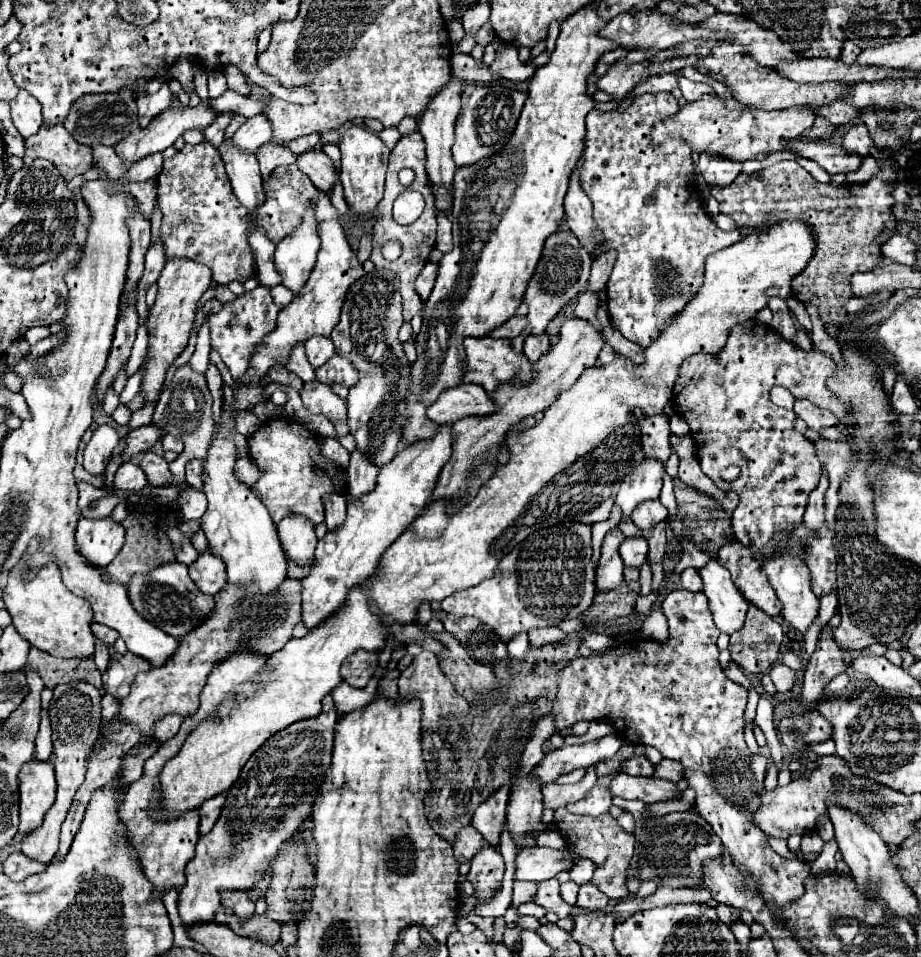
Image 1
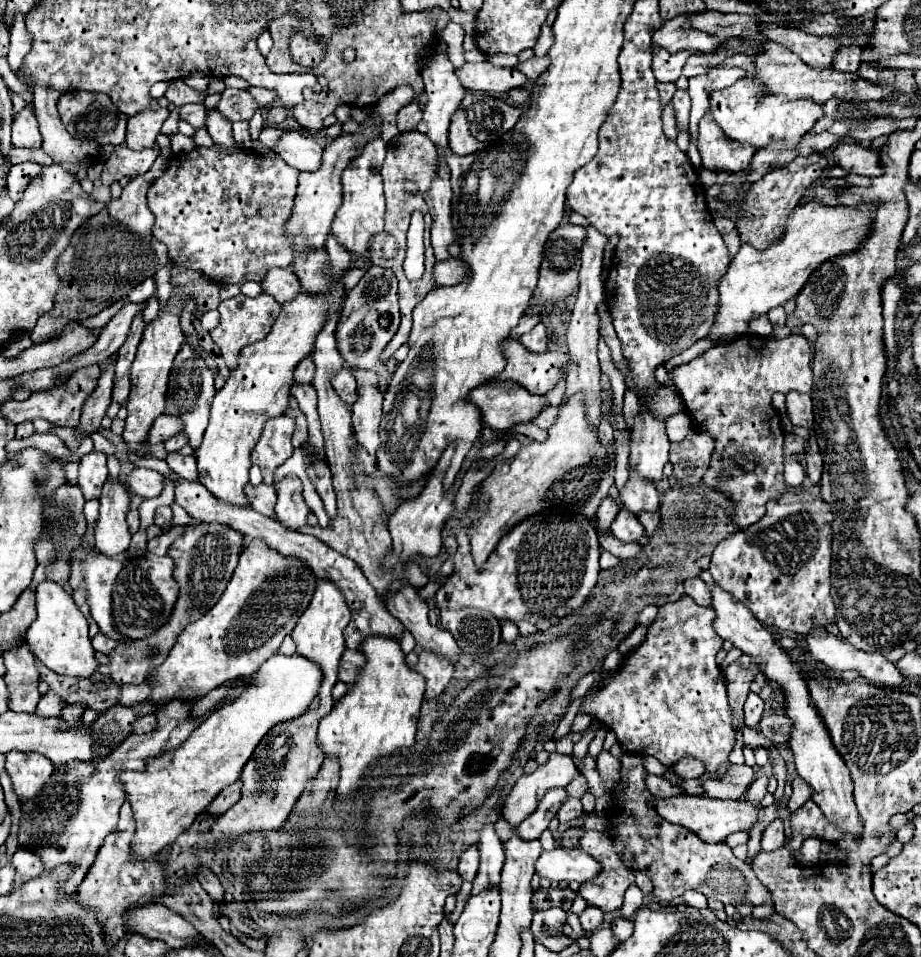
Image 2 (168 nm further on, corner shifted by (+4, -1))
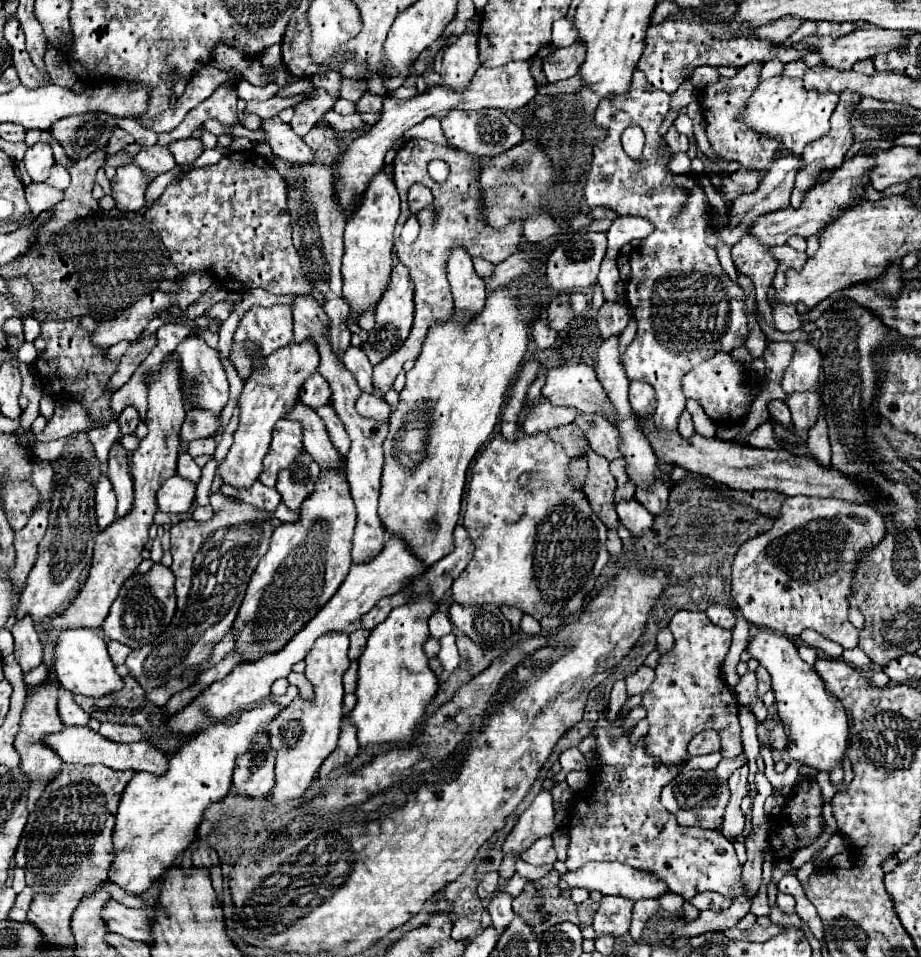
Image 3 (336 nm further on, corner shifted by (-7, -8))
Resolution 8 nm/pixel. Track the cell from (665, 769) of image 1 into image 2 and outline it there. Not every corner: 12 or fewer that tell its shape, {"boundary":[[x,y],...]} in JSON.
{"boundary":[[693,757],[675,763],[675,773],[683,779],[701,777],[705,763]]}

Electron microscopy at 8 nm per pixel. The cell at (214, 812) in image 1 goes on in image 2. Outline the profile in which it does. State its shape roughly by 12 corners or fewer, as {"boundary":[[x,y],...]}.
{"boundary":[[241,779],[211,801],[207,813],[221,815],[241,797]]}

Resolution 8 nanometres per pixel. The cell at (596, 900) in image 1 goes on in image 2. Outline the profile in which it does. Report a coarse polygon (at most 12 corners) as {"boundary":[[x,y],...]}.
{"boundary":[[587,907],[579,921],[587,933],[603,923],[603,911]]}

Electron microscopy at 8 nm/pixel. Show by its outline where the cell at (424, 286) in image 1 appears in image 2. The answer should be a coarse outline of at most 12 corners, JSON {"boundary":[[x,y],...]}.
{"boundary":[[461,259],[435,265],[437,285],[457,285],[469,267]]}

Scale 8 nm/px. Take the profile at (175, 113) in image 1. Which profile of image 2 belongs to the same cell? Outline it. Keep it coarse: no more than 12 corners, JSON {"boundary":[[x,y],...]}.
{"boundary":[[117,145],[105,161],[103,185],[151,169],[157,149]]}

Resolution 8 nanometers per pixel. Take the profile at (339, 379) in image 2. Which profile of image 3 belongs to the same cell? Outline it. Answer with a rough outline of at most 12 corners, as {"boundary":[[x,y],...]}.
{"boundary":[[360,394],[356,410],[360,416],[388,420],[390,406],[384,398]]}

